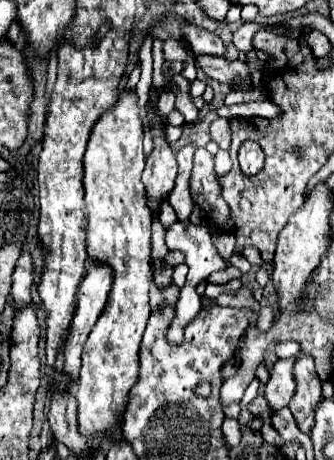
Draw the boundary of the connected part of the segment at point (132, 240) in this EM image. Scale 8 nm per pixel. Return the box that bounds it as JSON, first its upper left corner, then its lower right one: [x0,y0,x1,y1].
[76,91,152,439]

